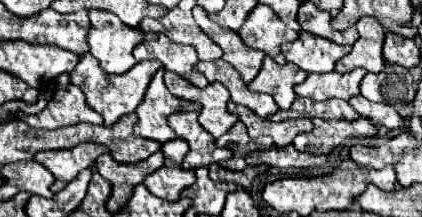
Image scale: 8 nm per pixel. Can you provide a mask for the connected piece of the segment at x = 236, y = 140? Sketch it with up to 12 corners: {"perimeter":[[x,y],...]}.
{"perimeter":[[237,121],[217,147],[229,147],[233,159],[221,163],[225,169],[245,169],[245,157],[267,145],[253,141],[245,125]]}

